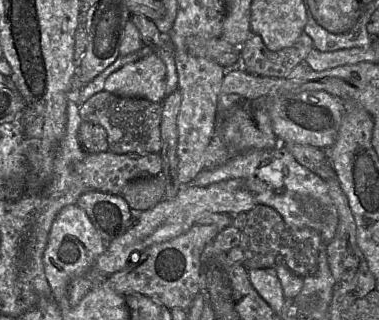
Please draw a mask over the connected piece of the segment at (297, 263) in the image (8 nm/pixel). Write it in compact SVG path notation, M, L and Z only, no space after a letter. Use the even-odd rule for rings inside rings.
M287 227L280 240L280 260L301 277L313 275L324 245L320 234L314 229Z

